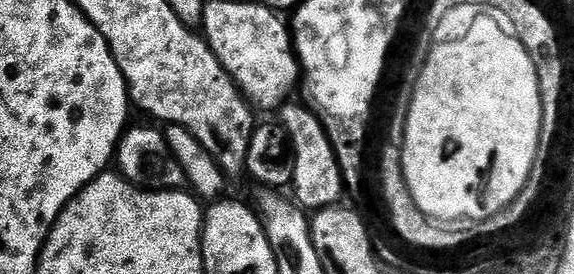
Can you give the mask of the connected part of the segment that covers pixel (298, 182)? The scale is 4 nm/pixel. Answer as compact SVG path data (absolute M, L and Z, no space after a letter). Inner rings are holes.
M308 105L280 107L280 125L284 126L286 134L293 148L293 180L291 190L294 190L295 201L298 206L309 212L316 212L326 206L333 206L342 201L341 193L346 193L347 187L329 133L321 123L320 117Z

